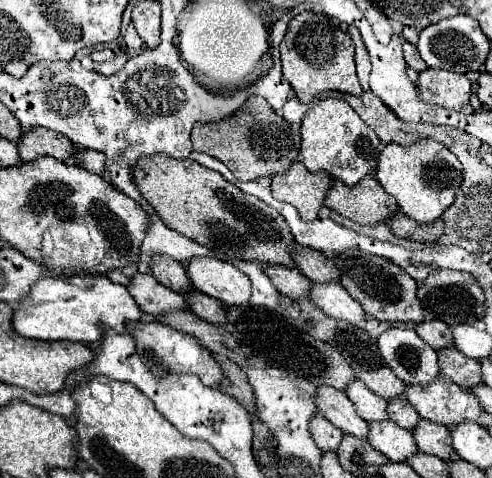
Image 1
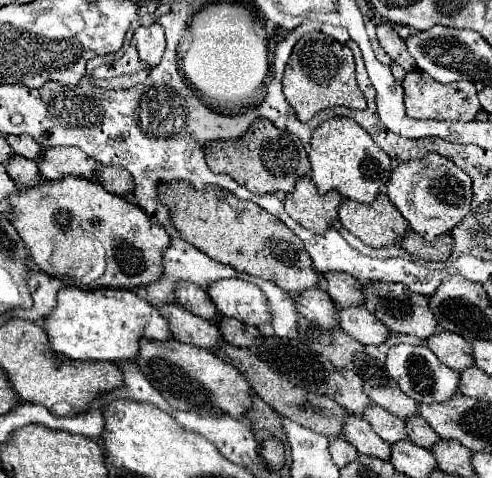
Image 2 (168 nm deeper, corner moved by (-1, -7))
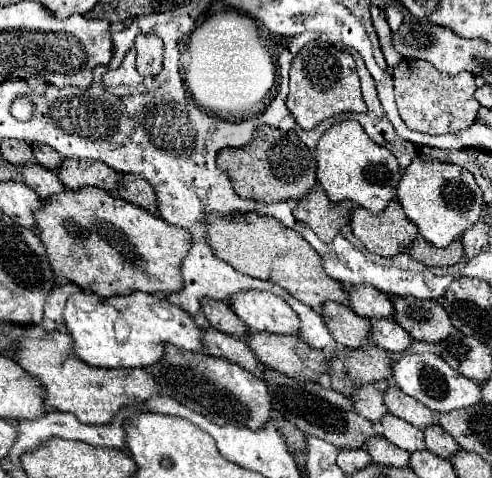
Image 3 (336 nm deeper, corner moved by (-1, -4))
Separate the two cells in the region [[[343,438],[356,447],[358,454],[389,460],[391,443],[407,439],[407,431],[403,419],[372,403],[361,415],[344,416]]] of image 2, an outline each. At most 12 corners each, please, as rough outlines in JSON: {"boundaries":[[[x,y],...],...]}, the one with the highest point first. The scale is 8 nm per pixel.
{"boundaries":[[[372,403],[361,413],[386,443],[407,439],[404,420]],[[361,415],[344,416],[343,438],[358,454],[386,460],[391,444]]]}

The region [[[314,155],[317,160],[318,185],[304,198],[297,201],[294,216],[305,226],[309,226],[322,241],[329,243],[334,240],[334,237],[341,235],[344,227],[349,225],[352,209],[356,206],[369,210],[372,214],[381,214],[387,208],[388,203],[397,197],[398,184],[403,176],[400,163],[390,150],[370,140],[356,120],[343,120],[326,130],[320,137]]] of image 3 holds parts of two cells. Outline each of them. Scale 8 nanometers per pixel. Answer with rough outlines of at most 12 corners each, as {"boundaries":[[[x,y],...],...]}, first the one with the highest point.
{"boundaries":[[[356,120],[326,130],[314,155],[331,202],[381,214],[403,176]],[[318,184],[294,216],[329,243],[349,225],[355,205],[331,202]]]}

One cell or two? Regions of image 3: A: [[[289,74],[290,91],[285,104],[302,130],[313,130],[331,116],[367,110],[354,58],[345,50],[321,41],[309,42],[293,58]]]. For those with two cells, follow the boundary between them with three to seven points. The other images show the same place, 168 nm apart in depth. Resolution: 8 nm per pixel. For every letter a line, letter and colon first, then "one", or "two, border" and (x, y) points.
A: one

